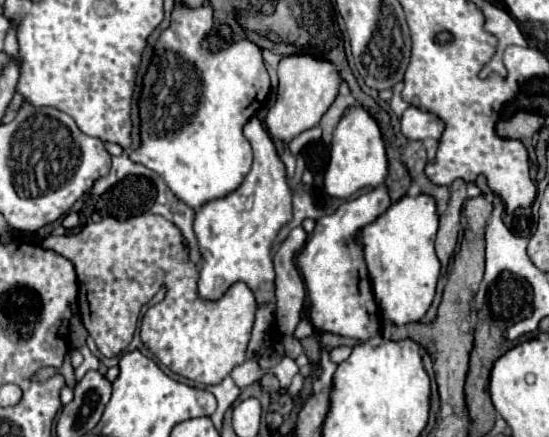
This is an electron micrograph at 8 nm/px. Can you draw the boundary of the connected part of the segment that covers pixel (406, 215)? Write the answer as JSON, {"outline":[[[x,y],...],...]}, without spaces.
{"outline":[[[406,195],[392,203],[384,215],[380,215],[372,225],[364,227],[356,237],[356,241],[364,245],[364,259],[380,313],[394,325],[418,323],[432,305],[440,275],[440,261],[434,253],[436,231],[438,215],[434,199],[428,195]]]}

